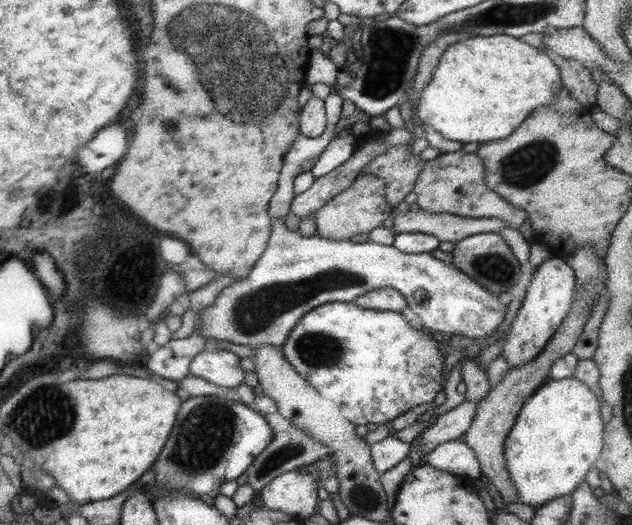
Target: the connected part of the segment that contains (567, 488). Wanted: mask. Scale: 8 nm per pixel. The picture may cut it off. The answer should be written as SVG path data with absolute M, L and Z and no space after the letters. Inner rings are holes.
M573 376L541 385L524 402L505 443L506 467L516 486L518 502L537 509L550 500L570 495L586 480L587 473L600 457L605 425L601 417L601 402L588 384Z

